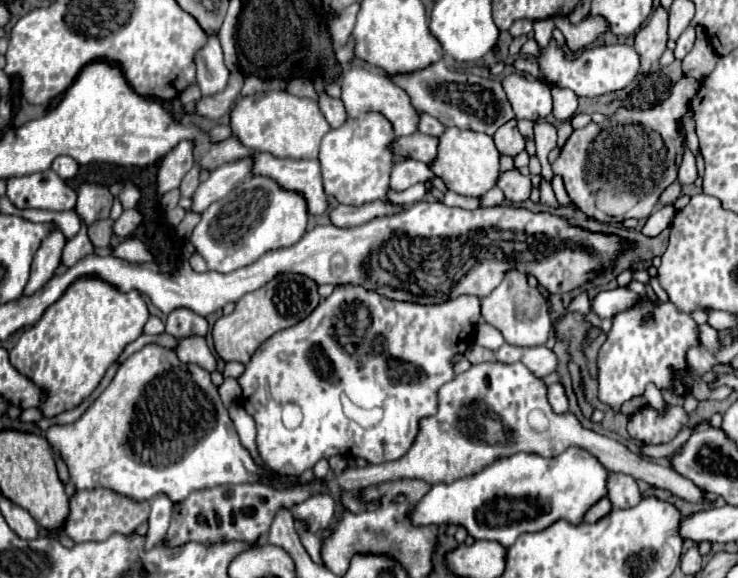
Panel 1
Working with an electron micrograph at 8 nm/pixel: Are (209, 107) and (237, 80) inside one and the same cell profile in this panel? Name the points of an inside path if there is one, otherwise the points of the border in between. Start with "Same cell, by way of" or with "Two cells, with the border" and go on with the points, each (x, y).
Same cell, by way of (216, 104)

